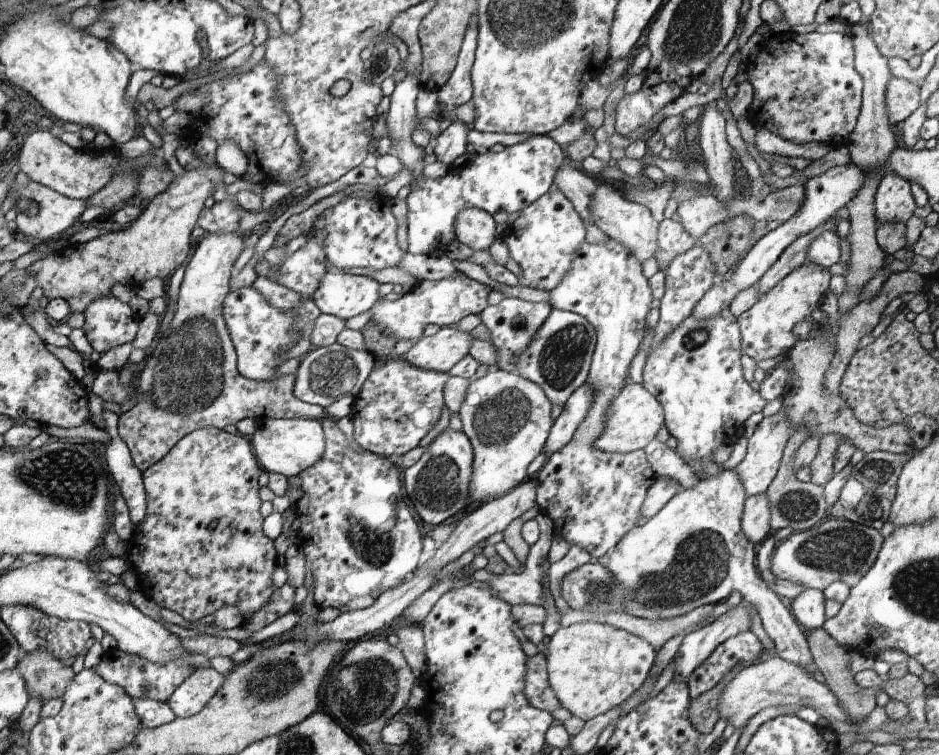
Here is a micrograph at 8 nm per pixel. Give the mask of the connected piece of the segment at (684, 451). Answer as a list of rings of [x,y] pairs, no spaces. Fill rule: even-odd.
[[[724,308],[716,318],[696,318],[688,314],[672,334],[668,332],[662,342],[658,342],[648,353],[643,368],[643,385],[666,407],[666,428],[677,440],[675,451],[684,458],[700,479],[720,474],[724,468],[714,461],[714,450],[720,444],[732,442],[738,428],[754,412],[760,412],[766,406],[766,400],[756,392],[746,380],[740,364],[740,332],[738,324],[732,318],[729,308]]]

